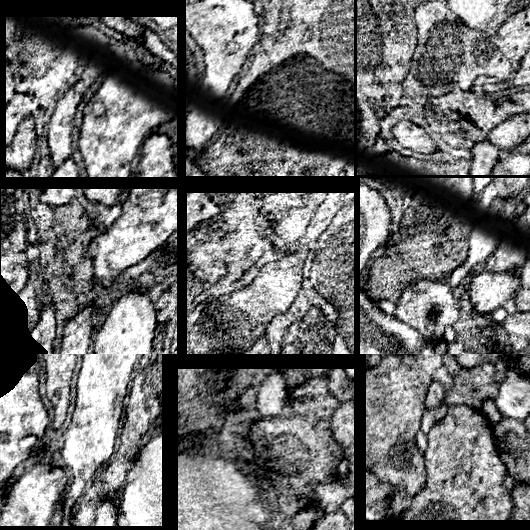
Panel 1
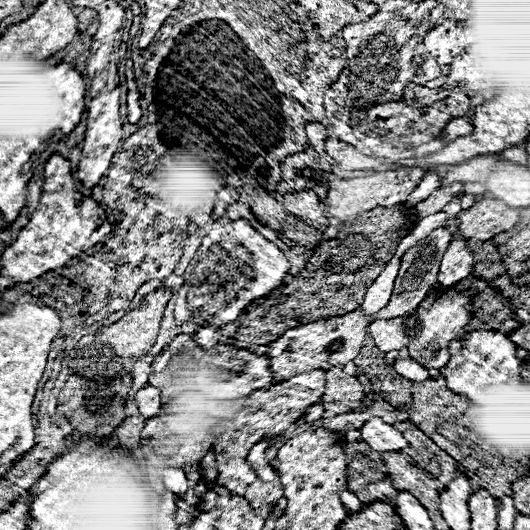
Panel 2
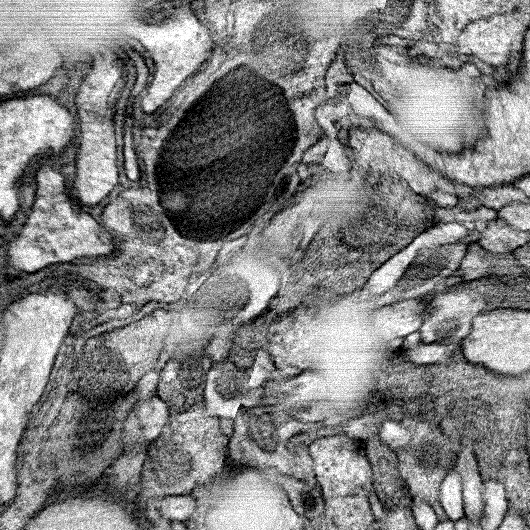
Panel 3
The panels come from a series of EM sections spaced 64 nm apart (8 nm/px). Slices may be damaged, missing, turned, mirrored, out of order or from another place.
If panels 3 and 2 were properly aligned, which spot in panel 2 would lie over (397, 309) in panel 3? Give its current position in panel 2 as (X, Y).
(391, 323)

